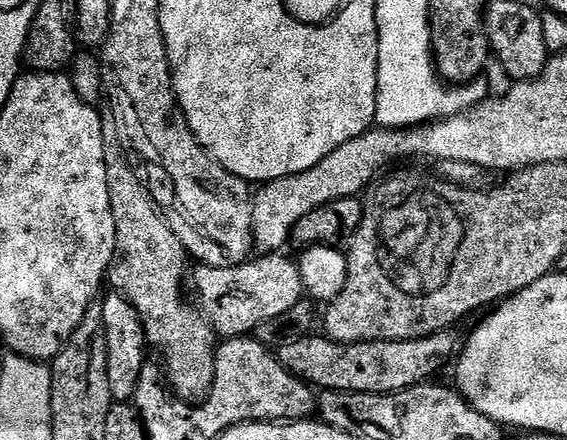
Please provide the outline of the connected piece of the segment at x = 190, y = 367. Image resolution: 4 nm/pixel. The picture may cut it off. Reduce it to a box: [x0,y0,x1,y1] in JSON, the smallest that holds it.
[102,115,218,402]

